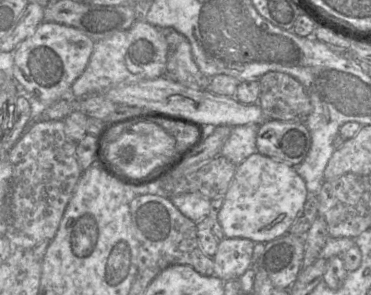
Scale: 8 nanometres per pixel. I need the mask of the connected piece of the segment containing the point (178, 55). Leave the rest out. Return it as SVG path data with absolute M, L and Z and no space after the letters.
M172 27L161 29L168 44L165 75L169 79L196 90L208 90L210 79L197 66L189 40Z

